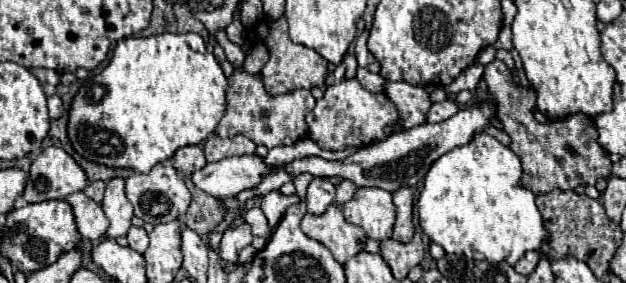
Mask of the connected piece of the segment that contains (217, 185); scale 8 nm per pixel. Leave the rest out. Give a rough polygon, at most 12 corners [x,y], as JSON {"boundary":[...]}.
{"boundary":[[258,155],[208,163],[192,183],[216,199],[256,187],[268,173]]}

